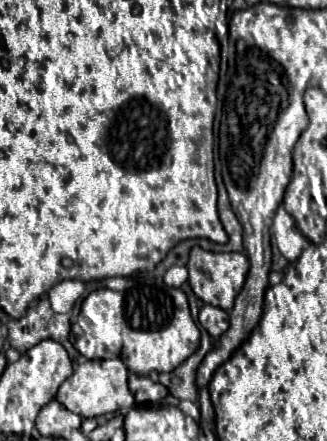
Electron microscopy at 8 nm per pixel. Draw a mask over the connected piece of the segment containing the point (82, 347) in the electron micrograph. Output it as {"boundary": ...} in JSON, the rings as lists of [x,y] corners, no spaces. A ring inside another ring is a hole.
{"boundary":[[[138,276],[136,282],[124,290],[124,292],[116,292],[110,288],[100,288],[94,290],[86,296],[86,300],[82,302],[82,310],[78,316],[78,322],[71,327],[70,342],[74,344],[74,348],[90,358],[90,360],[106,360],[112,358],[120,358],[126,368],[138,376],[148,376],[152,370],[156,372],[172,372],[176,366],[180,366],[190,354],[194,354],[198,350],[200,344],[200,332],[190,316],[188,310],[188,300],[186,294],[178,288],[168,288],[162,280],[156,278],[142,278]]]}

